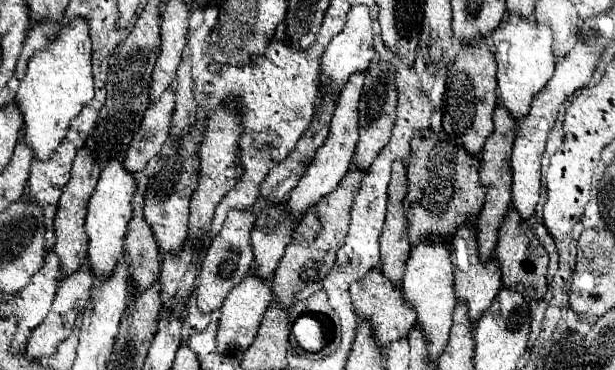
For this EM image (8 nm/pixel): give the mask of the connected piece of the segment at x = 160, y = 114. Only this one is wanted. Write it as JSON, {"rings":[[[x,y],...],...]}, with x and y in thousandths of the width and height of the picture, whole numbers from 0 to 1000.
{"rings":[[[275,235],[259,273],[242,278],[226,354],[216,365],[216,381],[207,403],[203,451],[213,468],[226,468],[239,435],[259,419],[265,386],[275,376],[278,311],[285,295],[285,246]]]}

